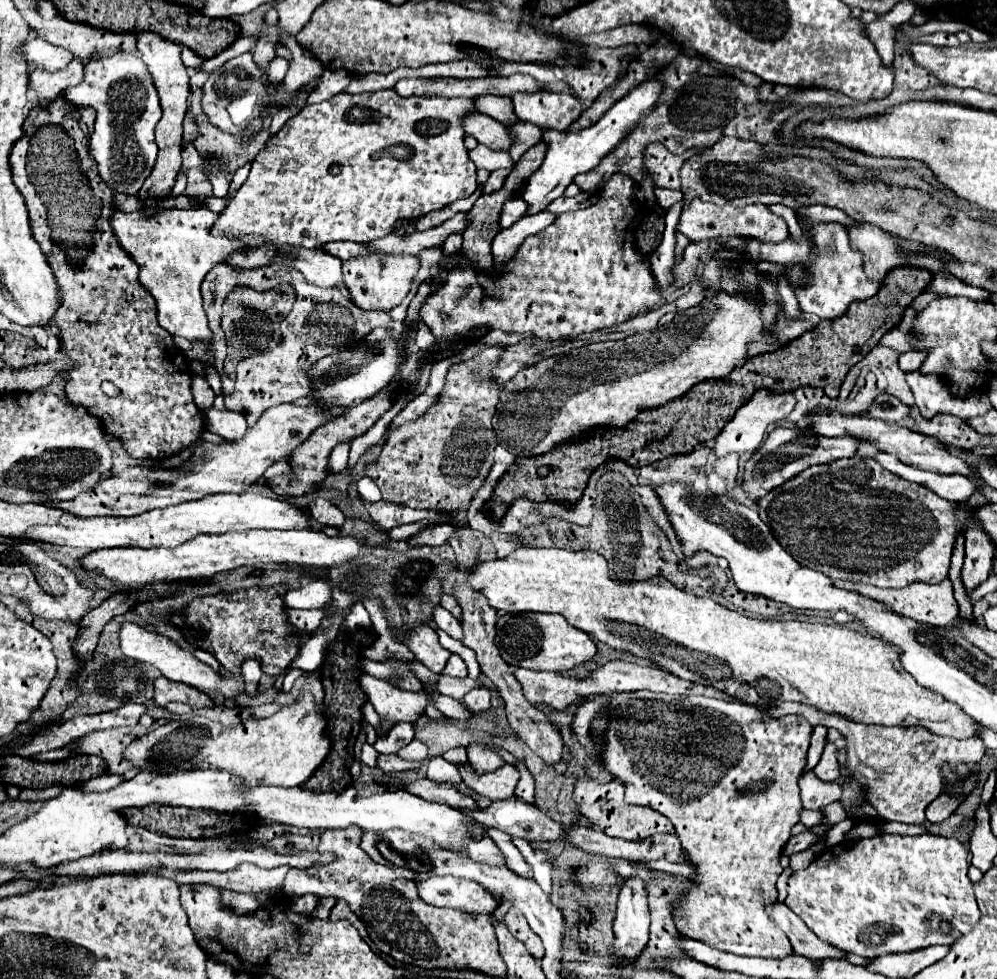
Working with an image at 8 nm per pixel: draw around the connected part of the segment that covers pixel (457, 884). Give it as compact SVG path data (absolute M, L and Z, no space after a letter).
M431 876L415 880L417 894L431 906L447 906L471 914L491 914L497 902L473 880L455 876Z

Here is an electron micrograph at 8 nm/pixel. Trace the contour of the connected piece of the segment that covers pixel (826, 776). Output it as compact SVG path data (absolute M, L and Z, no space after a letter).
M826 744L821 759L813 771L822 781L834 781L840 777L835 744Z

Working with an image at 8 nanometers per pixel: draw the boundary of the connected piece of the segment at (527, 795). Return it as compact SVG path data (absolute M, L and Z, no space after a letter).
M517 766L519 772L521 772L521 780L517 782L515 786L515 796L529 802L529 804L535 804L535 782L533 782L533 776L531 772L525 768L525 766Z

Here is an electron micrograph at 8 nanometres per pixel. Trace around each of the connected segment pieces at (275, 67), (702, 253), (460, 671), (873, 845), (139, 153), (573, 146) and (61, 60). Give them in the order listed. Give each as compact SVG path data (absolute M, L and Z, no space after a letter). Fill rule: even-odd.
M279 58L271 64L271 70L269 70L269 82L273 84L281 84L285 80L285 74L287 74L287 68L289 68L289 62L285 58Z
M617 172L609 178L609 182L601 188L599 194L601 198L597 204L585 210L565 212L557 216L557 220L545 230L537 232L535 236L527 236L525 242L519 246L515 258L505 264L505 272L487 276L483 272L475 272L469 266L447 272L447 282L421 306L421 320L437 336L439 344L445 344L445 340L459 340L467 336L467 332L475 326L533 334L535 344L553 344L563 338L575 338L583 332L595 332L619 322L627 322L629 318L637 316L643 308L657 304L663 296L667 298L675 288L681 288L683 284L691 282L699 260L707 264L715 254L725 250L725 246L721 244L689 244L683 262L675 264L673 288L669 288L669 292L665 294L657 294L653 290L653 274L649 272L649 260L643 258L633 246L631 220L637 218L641 208L641 204L633 196L633 180L627 174ZM441 312L447 312L449 318L443 320Z
M453 654L453 656L449 656L443 674L453 676L453 678L465 678L465 676L467 676L467 666L465 666L465 662L463 662L459 656Z
M875 834L865 840L847 840L825 848L809 868L793 872L787 882L785 904L821 940L857 956L879 958L885 954L915 952L935 944L951 946L961 934L969 932L981 916L967 870L967 846L957 838L933 834Z
M129 52L97 56L83 68L83 82L65 88L61 94L71 108L93 108L97 112L95 128L89 136L89 156L95 160L101 180L115 192L139 194L157 160L153 132L163 114L143 60Z
M643 82L641 86L633 88L627 96L617 100L593 126L585 130L579 130L579 132L541 130L543 140L547 144L547 154L541 168L529 178L529 184L523 192L523 200L527 202L527 216L543 212L555 198L563 196L565 188L573 182L577 174L593 170L601 162L601 158L607 156L629 134L629 126L637 124L637 120L655 106L659 96L661 96L661 84Z
M29 38L25 42L25 58L29 64L41 64L49 70L65 68L73 58L63 48L57 48L53 44L47 44L41 38Z

